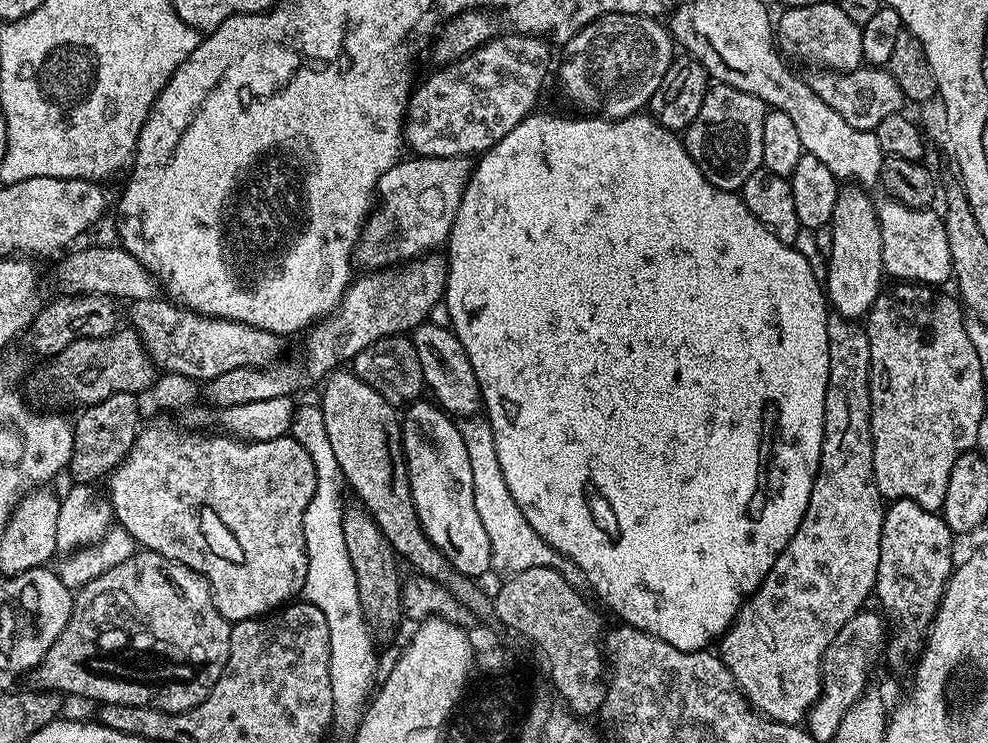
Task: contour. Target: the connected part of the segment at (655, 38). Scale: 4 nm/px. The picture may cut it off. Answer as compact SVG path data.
M610 12L587 24L573 40L569 40L566 45L568 57L560 64L560 88L565 98L576 107L573 109L584 114L599 114L610 120L635 116L647 109L654 90L662 86L662 78L666 78L666 70L674 55L674 41L669 29L660 23L659 19L650 16Z

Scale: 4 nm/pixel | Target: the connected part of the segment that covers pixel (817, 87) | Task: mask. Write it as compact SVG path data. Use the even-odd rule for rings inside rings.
M861 66L855 68L853 72L839 70L813 72L816 73L813 76L809 75L807 81L814 94L818 94L818 98L822 98L822 102L826 102L830 110L842 114L842 118L846 118L846 122L850 122L850 126L858 130L871 132L878 126L878 122L890 118L890 114L901 111L905 107L906 101L902 90L898 82L894 82L894 78L888 73L887 67Z

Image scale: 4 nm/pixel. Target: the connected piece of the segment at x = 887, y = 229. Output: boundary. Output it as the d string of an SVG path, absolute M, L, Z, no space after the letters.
M884 198L876 204L876 217L882 230L882 262L884 271L896 282L915 282L944 286L953 279L948 231L943 215L931 207L907 208L902 202Z

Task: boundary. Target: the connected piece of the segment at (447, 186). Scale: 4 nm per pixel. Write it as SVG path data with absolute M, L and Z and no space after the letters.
M413 155L411 159L397 160L376 184L378 203L371 209L370 219L354 249L355 259L368 267L365 269L388 270L406 264L439 249L436 247L439 244L441 247L452 233L464 187L472 175L473 161L467 156Z

